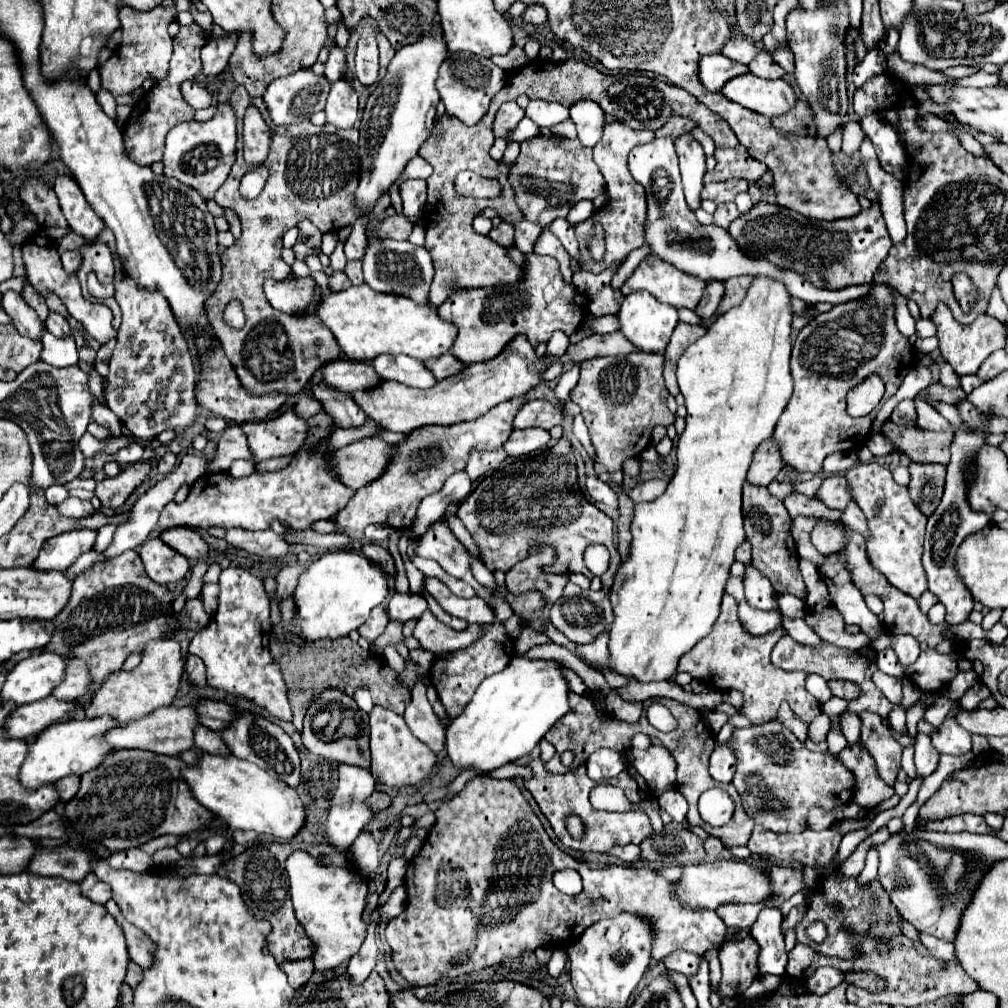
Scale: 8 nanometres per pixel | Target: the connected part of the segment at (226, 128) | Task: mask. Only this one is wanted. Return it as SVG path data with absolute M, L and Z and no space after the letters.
M218 103L216 115L204 123L186 121L166 135L164 175L194 187L206 201L214 199L216 189L228 179L236 159L236 113L230 103Z

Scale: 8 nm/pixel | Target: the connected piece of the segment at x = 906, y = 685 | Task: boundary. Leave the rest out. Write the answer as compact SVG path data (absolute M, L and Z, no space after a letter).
M905 679L903 683L902 707L908 709L920 697L922 697L922 691L910 679Z

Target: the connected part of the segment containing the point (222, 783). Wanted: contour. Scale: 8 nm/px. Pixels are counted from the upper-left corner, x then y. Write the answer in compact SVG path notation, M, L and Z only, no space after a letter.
M204 753L198 765L182 771L184 779L194 791L194 797L210 809L216 817L226 821L230 829L252 829L260 835L270 835L280 841L290 841L300 833L306 823L306 809L298 793L286 783L272 779L254 763L242 761L234 755L220 757Z

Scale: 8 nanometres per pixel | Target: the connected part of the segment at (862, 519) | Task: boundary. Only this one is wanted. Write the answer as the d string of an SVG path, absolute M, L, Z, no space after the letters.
M850 503L844 511L842 511L842 523L846 523L846 527L854 527L854 531L858 531L862 537L866 537L866 515L862 515L860 507L856 503Z

